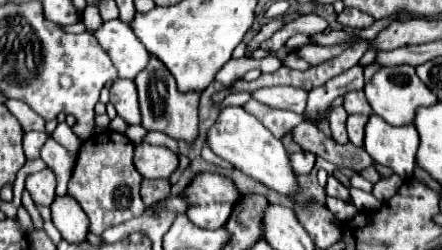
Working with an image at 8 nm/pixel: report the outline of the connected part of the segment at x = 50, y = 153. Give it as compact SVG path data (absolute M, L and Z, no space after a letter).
M49 138L41 148L41 160L45 160L45 164L53 170L57 178L57 194L67 192L67 182L71 178L71 168L75 164L75 158L59 142Z

